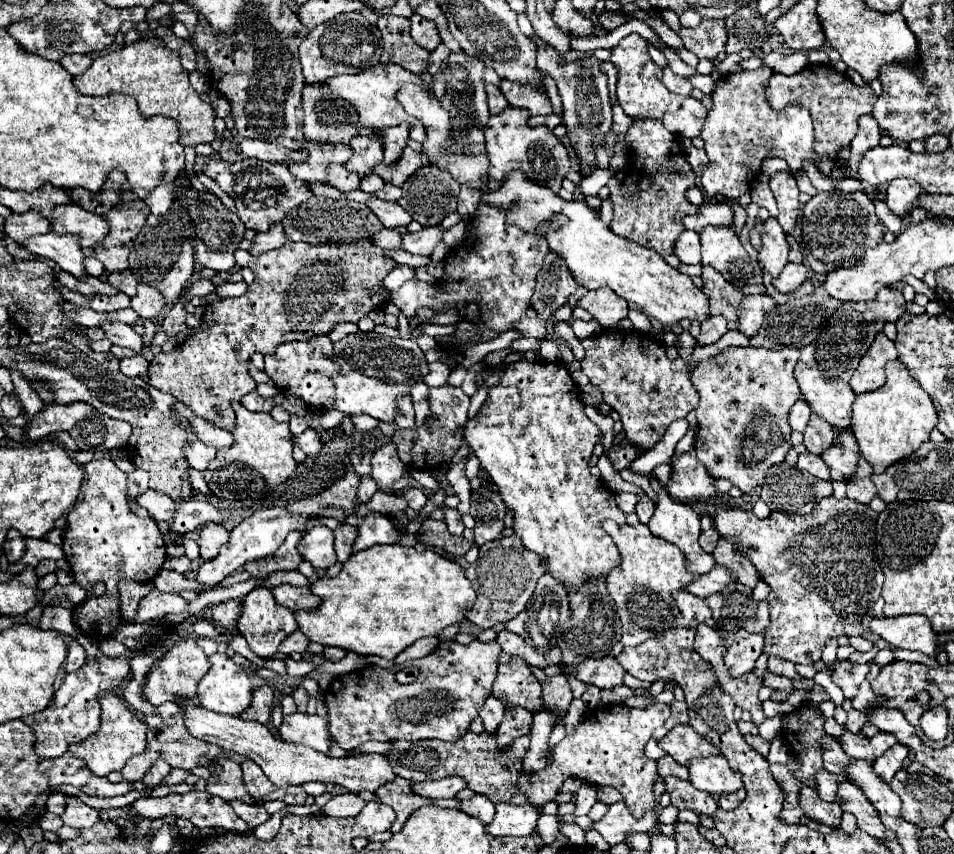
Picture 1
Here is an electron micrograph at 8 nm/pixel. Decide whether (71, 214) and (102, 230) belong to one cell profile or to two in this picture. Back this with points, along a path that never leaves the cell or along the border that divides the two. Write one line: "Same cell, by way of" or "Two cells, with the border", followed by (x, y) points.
Same cell, by way of (81, 226)

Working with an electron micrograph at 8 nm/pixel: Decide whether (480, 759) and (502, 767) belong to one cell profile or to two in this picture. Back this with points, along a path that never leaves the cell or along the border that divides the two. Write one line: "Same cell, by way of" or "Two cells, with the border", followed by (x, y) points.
Same cell, by way of (491, 763)

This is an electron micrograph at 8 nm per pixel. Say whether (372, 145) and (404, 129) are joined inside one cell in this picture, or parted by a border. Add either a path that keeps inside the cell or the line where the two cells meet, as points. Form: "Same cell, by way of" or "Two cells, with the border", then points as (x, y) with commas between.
Two cells, with the border (373, 133), (380, 135), (381, 139), (384, 139), (383, 161)

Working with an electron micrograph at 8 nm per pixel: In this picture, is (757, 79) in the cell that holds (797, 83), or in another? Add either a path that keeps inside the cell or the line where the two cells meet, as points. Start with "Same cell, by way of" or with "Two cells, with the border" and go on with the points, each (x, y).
Two cells, with the border (773, 73), (765, 91), (770, 106), (776, 110), (783, 110), (792, 106), (805, 108), (809, 112), (811, 128), (815, 135)

